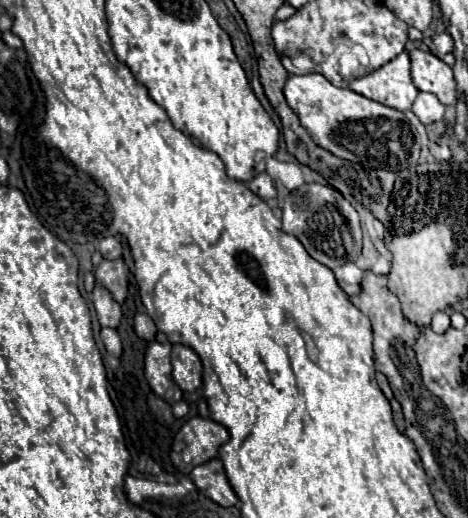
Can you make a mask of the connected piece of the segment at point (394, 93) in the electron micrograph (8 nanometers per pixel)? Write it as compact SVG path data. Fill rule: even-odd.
M401 52L397 58L381 66L379 70L361 76L349 84L353 92L359 92L375 102L381 102L395 110L409 110L417 98L417 88L413 86L409 72L409 54Z

